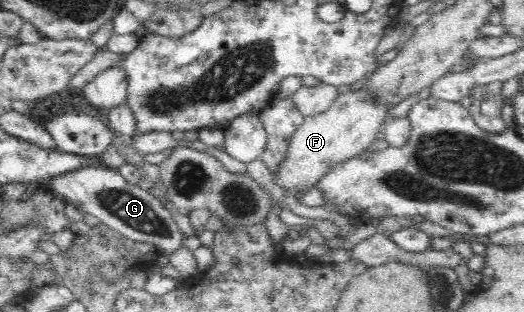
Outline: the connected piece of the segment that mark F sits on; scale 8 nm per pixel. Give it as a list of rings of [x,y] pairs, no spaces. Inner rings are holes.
[[[364,88],[339,92],[338,98],[327,111],[305,118],[294,131],[285,159],[274,177],[275,183],[293,194],[297,191],[307,193],[309,189],[315,188],[317,181],[333,171],[333,167],[361,155],[377,140],[376,135],[381,131],[389,109],[391,107],[380,105],[374,95]]]

